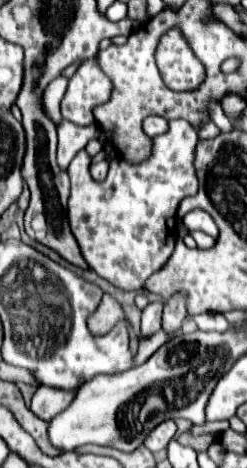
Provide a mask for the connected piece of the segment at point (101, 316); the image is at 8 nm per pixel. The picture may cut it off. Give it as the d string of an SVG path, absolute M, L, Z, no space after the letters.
M106 296L106 298L102 298L98 310L90 316L88 328L94 334L106 334L120 320L124 320L124 312L122 312L120 304L112 296Z

